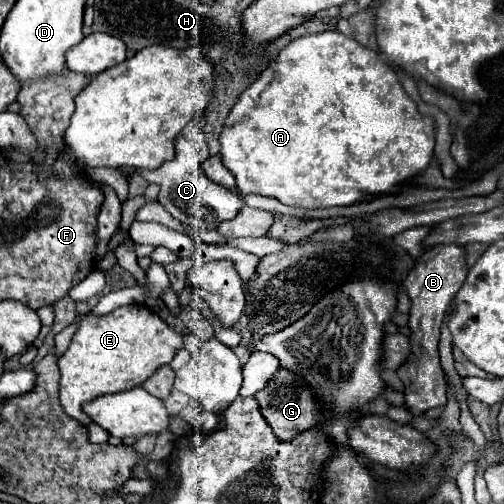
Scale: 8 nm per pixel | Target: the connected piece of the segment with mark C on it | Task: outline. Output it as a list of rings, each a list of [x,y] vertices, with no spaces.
[[[180,134],[176,138],[176,158],[170,162],[164,162],[156,170],[140,170],[140,174],[148,180],[160,186],[158,202],[182,224],[192,228],[218,228],[220,222],[232,220],[244,206],[238,190],[222,188],[220,184],[208,180],[208,176],[202,170],[202,154],[198,154],[198,144],[188,134]]]

